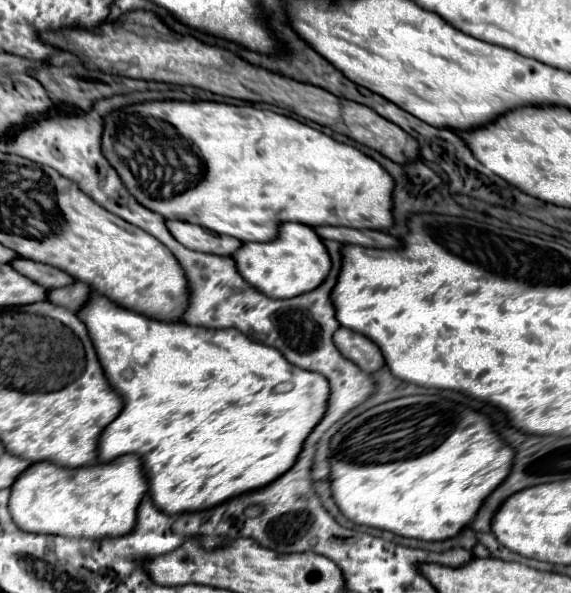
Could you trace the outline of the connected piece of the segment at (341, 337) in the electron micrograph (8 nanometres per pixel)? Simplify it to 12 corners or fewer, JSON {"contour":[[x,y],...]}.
{"contour":[[339,328],[333,342],[367,374],[385,364],[379,346]]}

